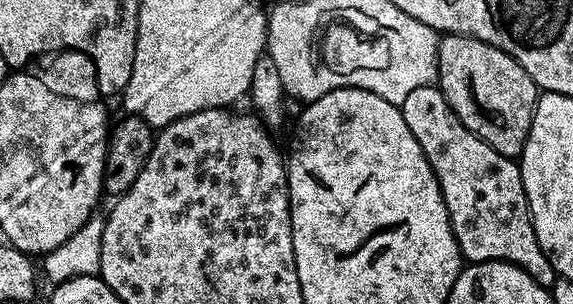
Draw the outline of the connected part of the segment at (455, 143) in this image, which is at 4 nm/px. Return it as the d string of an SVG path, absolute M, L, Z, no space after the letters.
M438 86L413 89L413 93L405 97L401 110L405 125L409 125L413 137L417 137L417 145L421 145L437 177L464 260L468 264L512 263L529 273L533 281L551 288L557 276L535 236L518 162L506 159L497 149L481 141L481 137L465 129Z

